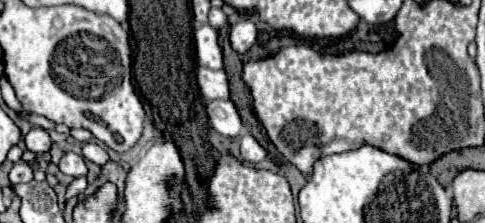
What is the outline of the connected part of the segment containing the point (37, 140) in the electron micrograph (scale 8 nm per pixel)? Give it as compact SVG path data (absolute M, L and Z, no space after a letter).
M32 126L32 130L24 136L24 142L26 142L26 148L32 152L44 152L44 150L50 150L52 146L48 132L40 126Z

